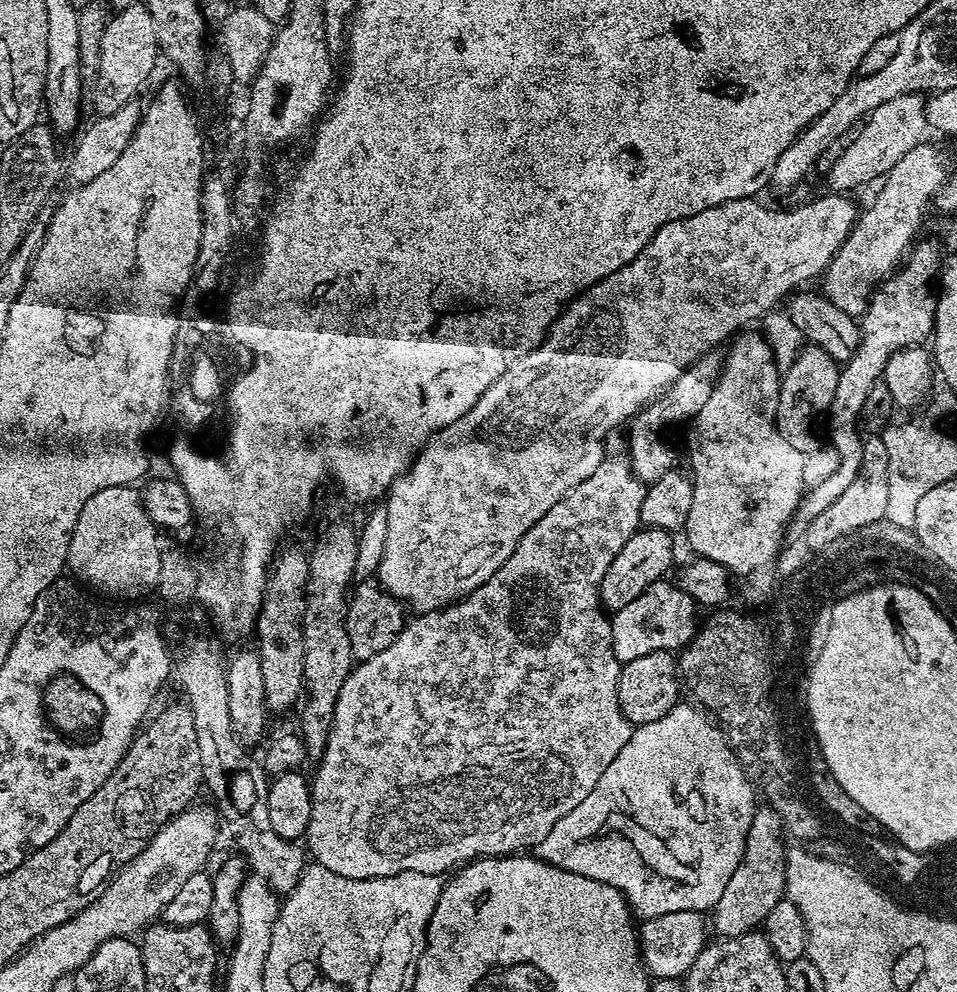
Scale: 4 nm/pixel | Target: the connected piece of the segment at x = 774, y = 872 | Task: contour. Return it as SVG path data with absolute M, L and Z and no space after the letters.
M762 806L757 809L738 866L734 874L730 874L730 882L726 882L722 898L718 898L710 910L710 928L717 937L737 936L759 929L766 914L770 914L770 910L774 910L774 906L785 899L780 842L777 839L780 826L779 816L774 814L772 808Z

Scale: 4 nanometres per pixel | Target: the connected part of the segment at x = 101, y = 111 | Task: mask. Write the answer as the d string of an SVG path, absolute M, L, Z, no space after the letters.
M133 2L126 7L113 11L108 24L102 30L102 46L98 54L96 76L92 80L92 108L96 116L109 116L114 110L133 103L140 87L152 76L158 60L158 34L154 34L154 18L142 2Z

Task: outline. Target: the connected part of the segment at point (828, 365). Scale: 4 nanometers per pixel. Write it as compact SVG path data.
M817 345L801 349L794 364L781 377L779 402L776 407L776 429L782 438L804 455L820 447L816 434L816 420L831 409L834 391L837 389L839 365L826 351Z

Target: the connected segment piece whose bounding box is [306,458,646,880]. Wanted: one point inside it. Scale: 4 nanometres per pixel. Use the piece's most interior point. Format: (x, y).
(484, 722)

